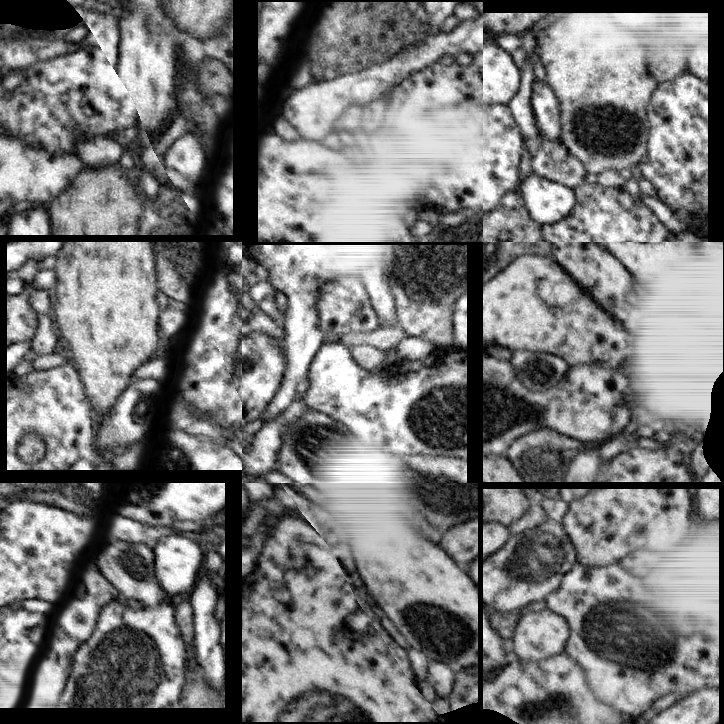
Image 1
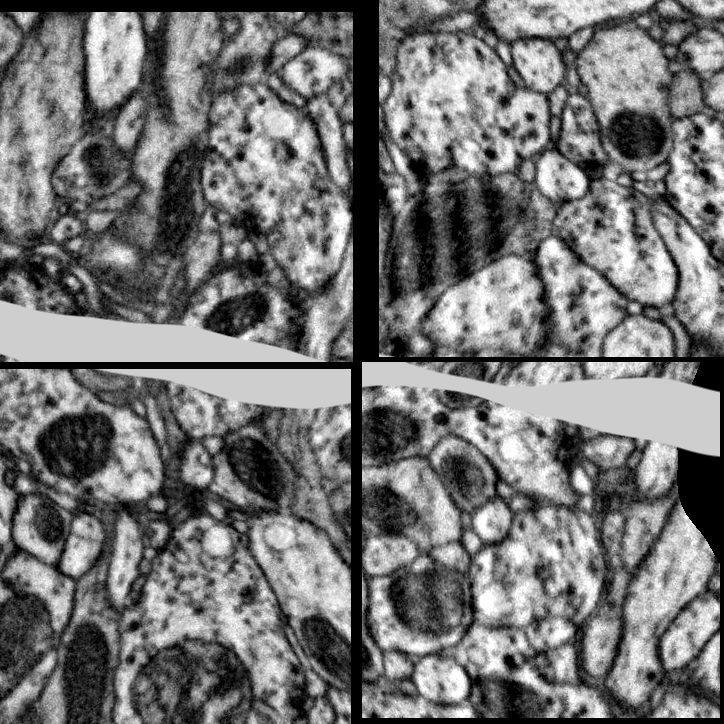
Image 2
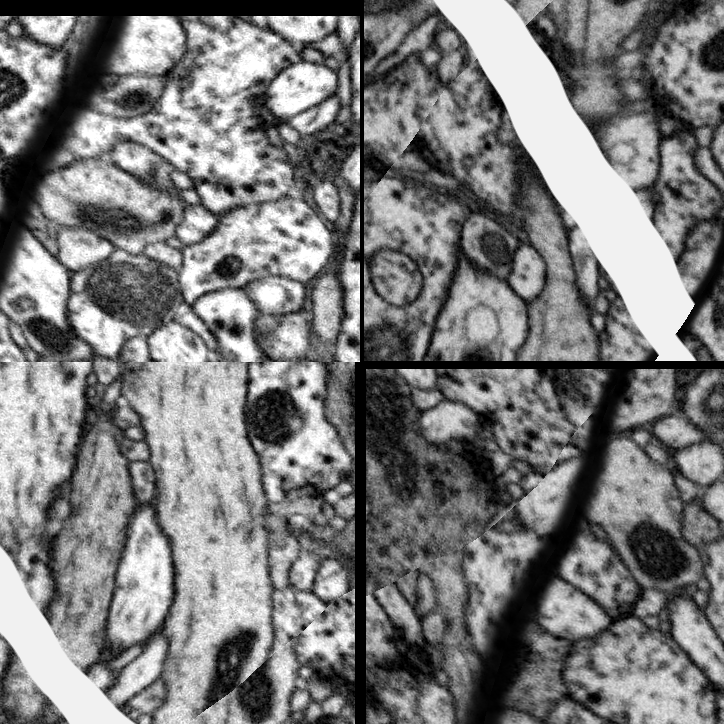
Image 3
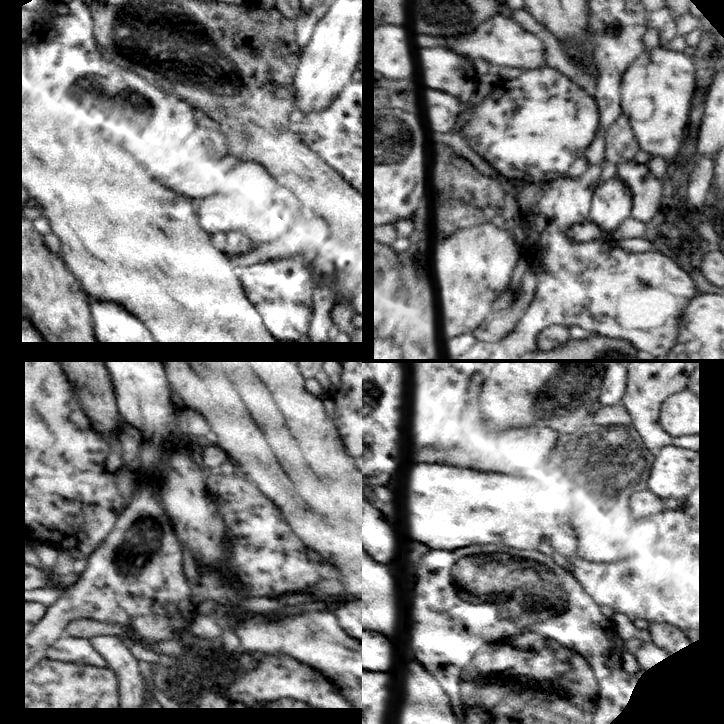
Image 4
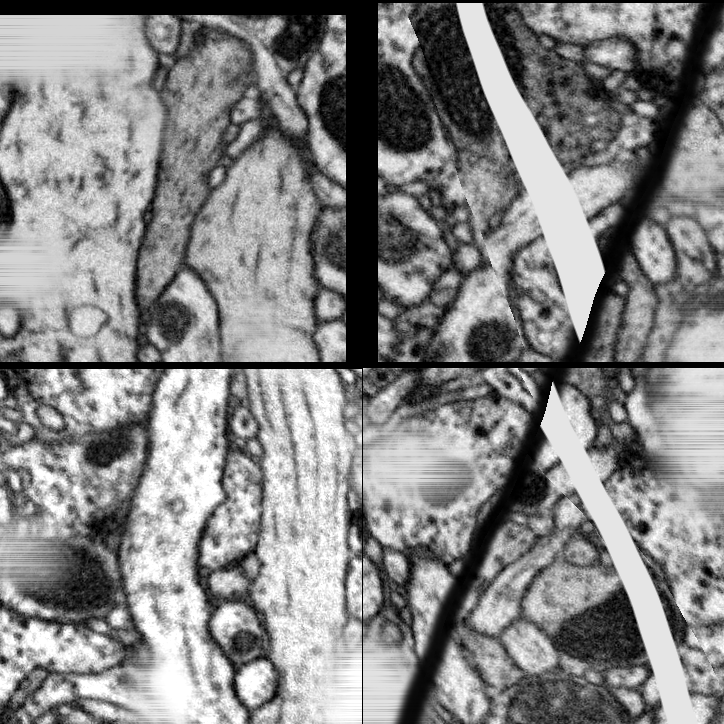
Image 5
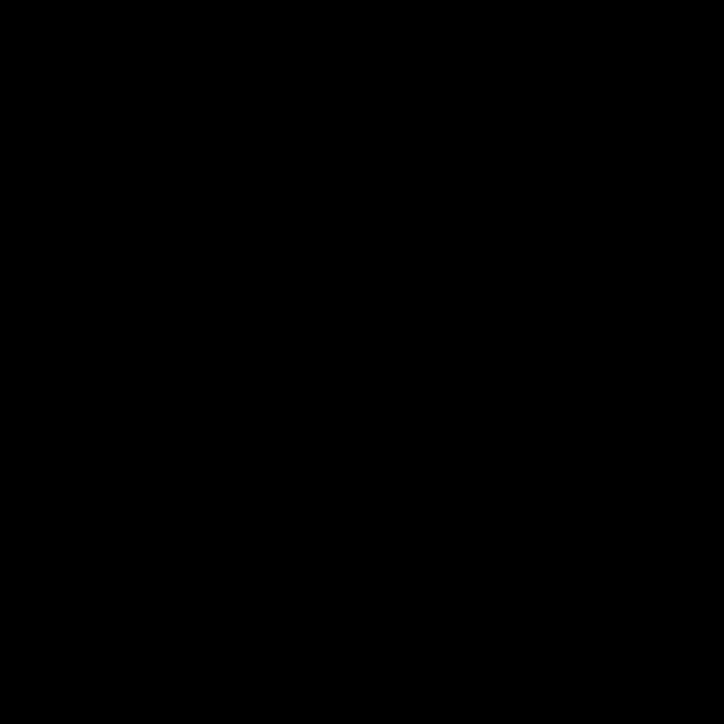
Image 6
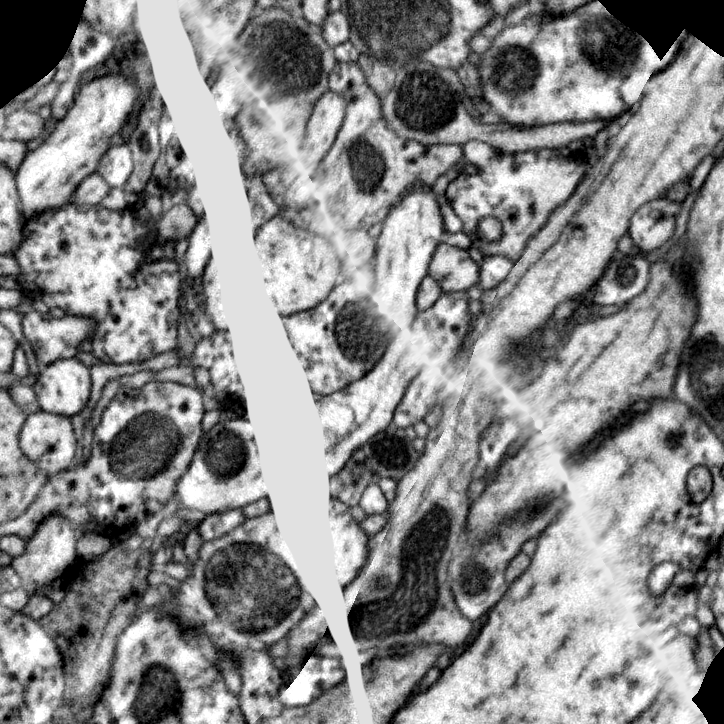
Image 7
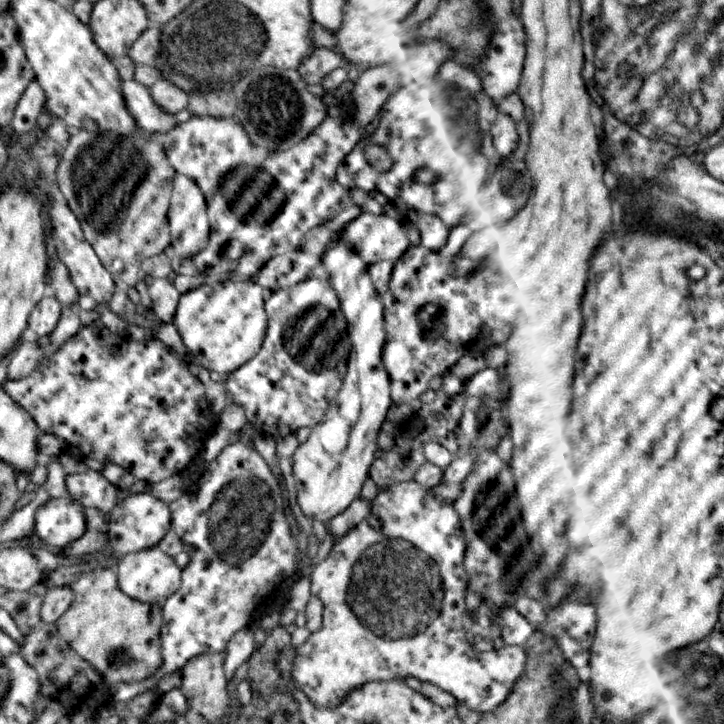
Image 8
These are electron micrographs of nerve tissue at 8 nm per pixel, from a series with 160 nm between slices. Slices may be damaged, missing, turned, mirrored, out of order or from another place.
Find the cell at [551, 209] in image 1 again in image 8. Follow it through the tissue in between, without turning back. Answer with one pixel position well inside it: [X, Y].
[137, 523]

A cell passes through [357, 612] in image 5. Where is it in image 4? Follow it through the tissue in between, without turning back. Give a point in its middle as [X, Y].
[374, 532]

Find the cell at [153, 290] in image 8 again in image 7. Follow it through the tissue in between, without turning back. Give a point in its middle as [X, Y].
[260, 207]

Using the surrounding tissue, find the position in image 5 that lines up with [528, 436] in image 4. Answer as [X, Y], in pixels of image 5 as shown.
[526, 651]

